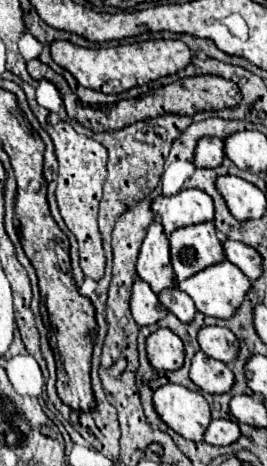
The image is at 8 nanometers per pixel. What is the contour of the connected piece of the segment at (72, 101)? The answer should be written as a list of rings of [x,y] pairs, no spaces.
[[[30,60],[28,62],[28,72],[34,80],[48,80],[52,82],[62,98],[64,98],[64,108],[68,112],[68,116],[76,122],[80,122],[82,126],[86,126],[92,132],[116,132],[124,126],[130,126],[134,122],[140,120],[148,120],[148,118],[156,118],[156,116],[164,116],[164,114],[180,114],[180,116],[194,116],[196,112],[202,110],[224,110],[224,108],[234,108],[242,96],[240,96],[240,88],[226,78],[220,76],[192,76],[192,78],[182,78],[178,82],[174,82],[172,86],[164,86],[162,90],[158,90],[156,94],[150,96],[140,96],[136,100],[122,100],[118,104],[112,106],[86,106],[78,100],[78,96],[70,90],[68,82],[56,74],[50,66],[42,64],[40,60]]]

